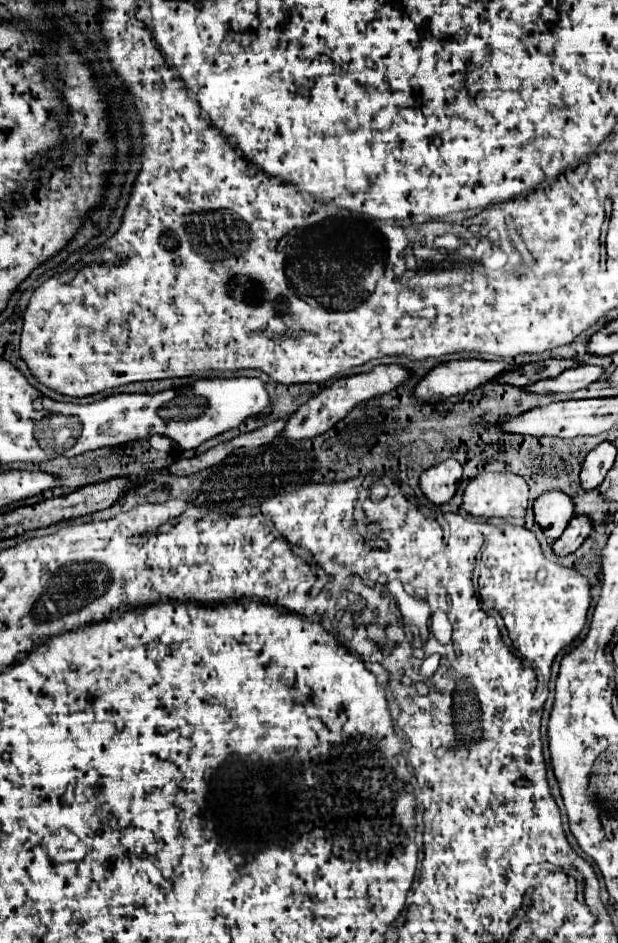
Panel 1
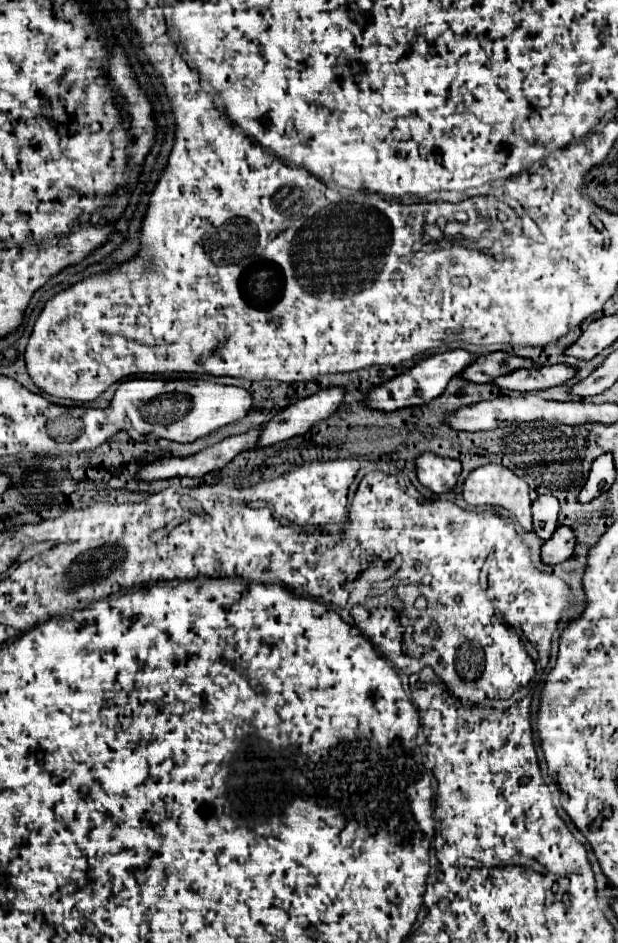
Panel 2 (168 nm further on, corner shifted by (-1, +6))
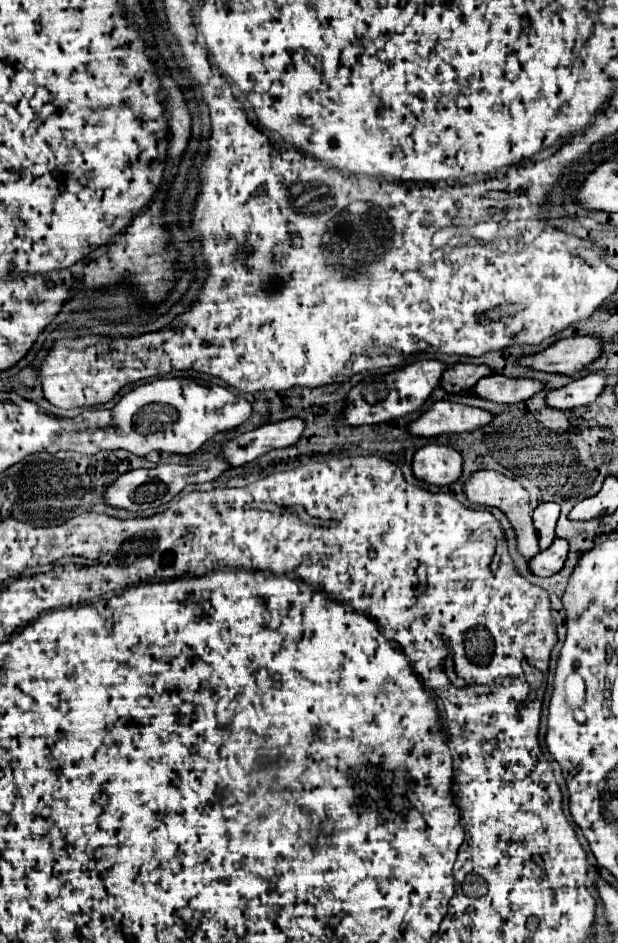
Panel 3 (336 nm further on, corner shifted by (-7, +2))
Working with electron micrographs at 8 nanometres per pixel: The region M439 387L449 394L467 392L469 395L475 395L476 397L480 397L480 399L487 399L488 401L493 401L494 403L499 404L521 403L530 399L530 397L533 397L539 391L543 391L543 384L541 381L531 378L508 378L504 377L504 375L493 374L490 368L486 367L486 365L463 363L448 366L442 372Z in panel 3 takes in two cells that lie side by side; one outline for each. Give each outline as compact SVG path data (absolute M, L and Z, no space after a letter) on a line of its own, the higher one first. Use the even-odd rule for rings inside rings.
M458 363L448 366L442 372L439 387L449 394L463 393L476 386L483 377L492 374L493 372L486 365Z
M492 374L483 377L478 384L467 390L467 394L494 403L521 403L543 391L541 381L531 378L508 378L504 375Z

